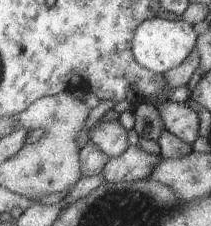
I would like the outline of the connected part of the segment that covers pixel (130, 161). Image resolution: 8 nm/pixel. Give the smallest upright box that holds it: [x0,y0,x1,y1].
[102,144,161,182]

